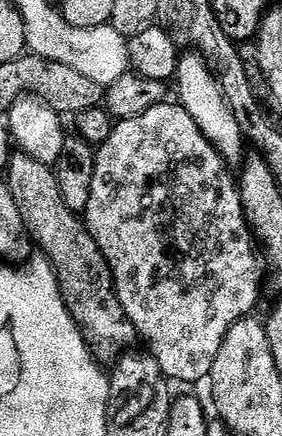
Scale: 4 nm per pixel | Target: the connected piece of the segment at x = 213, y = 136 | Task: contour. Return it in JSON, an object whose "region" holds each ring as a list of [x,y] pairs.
{"region":[[[196,51],[186,52],[178,60],[178,69],[175,75],[174,85],[178,87],[178,101],[183,109],[189,113],[193,121],[204,137],[217,149],[223,162],[229,166],[239,166],[246,153],[246,140],[242,136],[239,122],[236,121],[234,113],[229,107],[217,77],[213,75],[208,62]]]}

